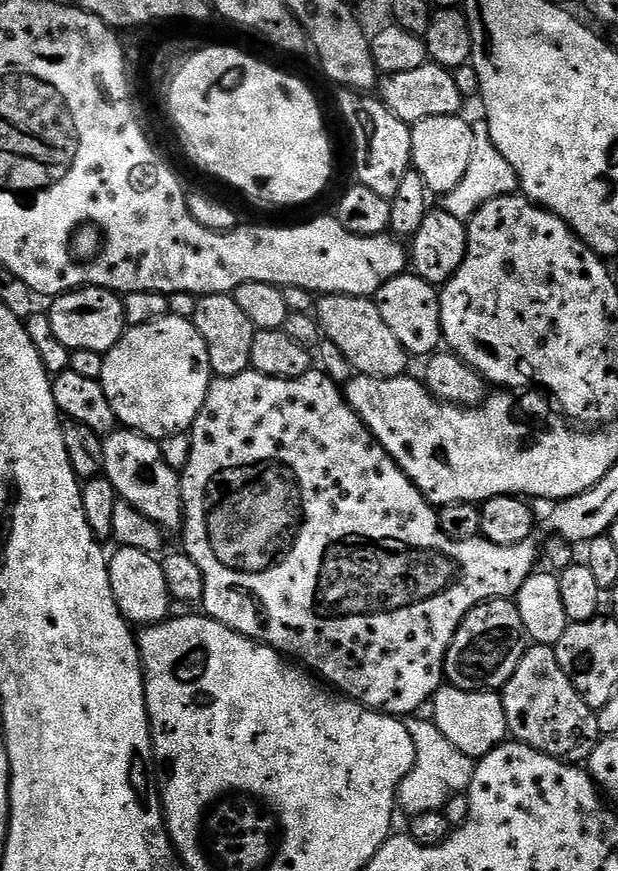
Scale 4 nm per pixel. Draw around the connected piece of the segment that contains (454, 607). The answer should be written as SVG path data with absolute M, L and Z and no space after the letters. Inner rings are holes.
M251 370L237 376L213 379L206 402L191 426L190 435L190 462L186 462L186 470L179 473L184 503L182 548L190 558L194 558L194 562L198 562L198 570L202 570L202 578L206 582L203 611L238 634L249 636L259 644L268 644L285 657L295 658L305 669L311 670L317 677L325 676L320 678L333 689L340 688L336 690L357 700L365 708L374 708L378 712L401 718L419 713L416 711L423 704L425 707L445 683L444 659L468 611L488 600L515 597L522 582L526 582L526 578L537 571L535 539L518 546L494 546L494 542L483 538L455 540L447 536L440 525L437 509L397 466L394 458L386 454L362 418L358 418L344 397L341 385L319 370L307 372L302 374L302 378L293 380L270 378Z

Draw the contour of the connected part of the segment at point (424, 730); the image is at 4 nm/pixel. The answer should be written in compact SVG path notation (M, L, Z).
M412 718L407 721L410 738L414 738L416 761L410 774L406 774L406 778L398 789L399 807L405 808L409 817L441 811L452 797L467 793L474 767L474 761L466 754L462 754L462 750L457 750L442 735L442 730L438 730L438 726L433 724L431 719L416 719L420 718Z

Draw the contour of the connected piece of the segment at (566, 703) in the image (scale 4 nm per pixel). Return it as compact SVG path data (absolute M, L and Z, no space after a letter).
M551 644L528 647L522 662L518 662L518 670L510 674L499 695L506 710L508 730L515 743L580 766L591 758L602 739L597 709L582 702L582 694L574 690L574 682L570 682L570 678L566 678L566 670L558 666L558 654Z

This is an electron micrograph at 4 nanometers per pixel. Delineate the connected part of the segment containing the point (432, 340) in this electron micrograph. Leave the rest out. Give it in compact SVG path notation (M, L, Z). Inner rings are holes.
M415 274L395 276L380 287L374 299L378 306L378 314L382 314L382 322L390 326L390 334L394 334L398 342L402 342L409 357L427 358L441 347L444 335L437 285L426 282Z

